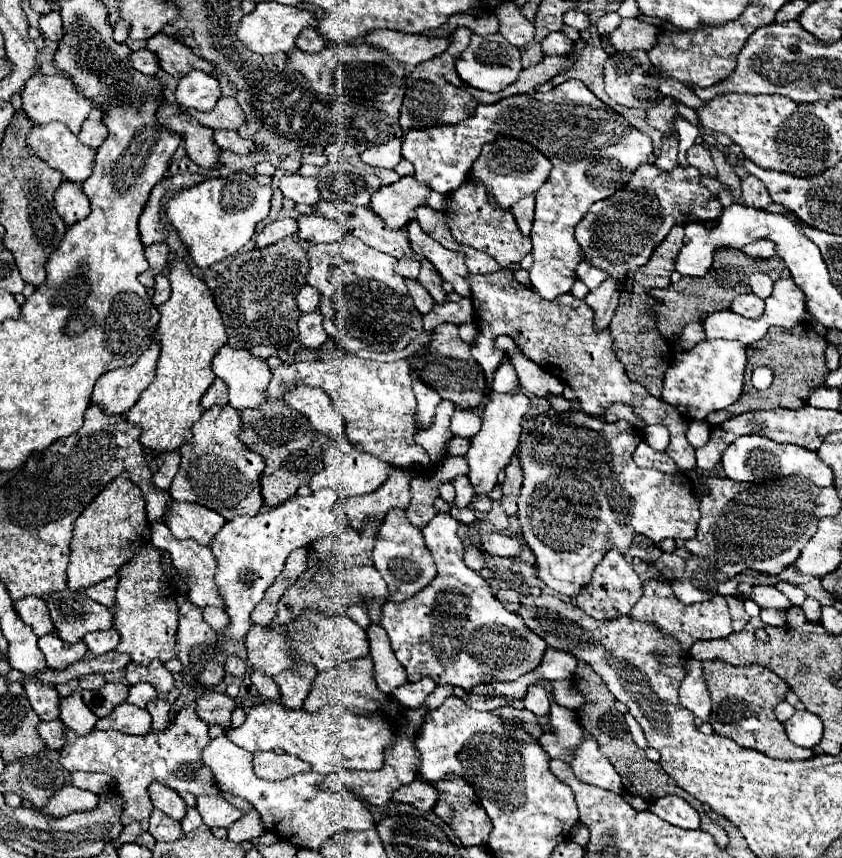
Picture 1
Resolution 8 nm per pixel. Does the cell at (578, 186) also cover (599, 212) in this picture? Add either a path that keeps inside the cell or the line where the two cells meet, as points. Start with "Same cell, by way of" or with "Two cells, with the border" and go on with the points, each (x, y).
Two cells, with the border (581, 247), (575, 236), (578, 223), (582, 221), (594, 203), (615, 195), (627, 184)

